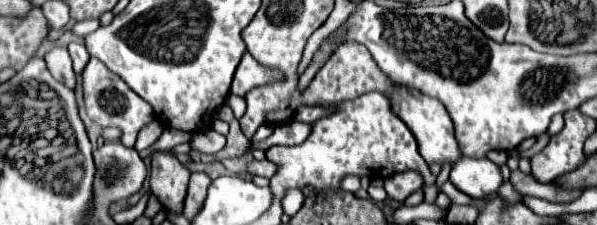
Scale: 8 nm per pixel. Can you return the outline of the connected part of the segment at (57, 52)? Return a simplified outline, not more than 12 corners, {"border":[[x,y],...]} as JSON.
{"border":[[55,45],[45,55],[57,81],[75,87],[71,57]]}

